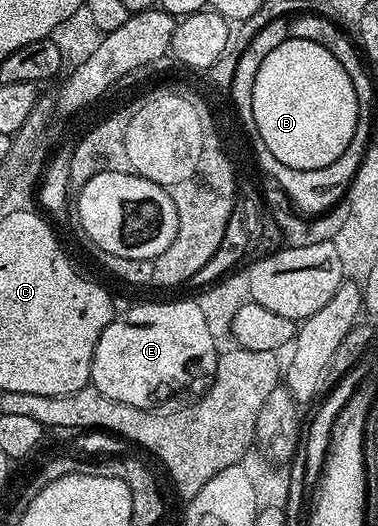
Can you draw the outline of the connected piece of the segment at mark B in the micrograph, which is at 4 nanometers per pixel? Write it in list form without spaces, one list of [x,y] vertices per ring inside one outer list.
[[[285,38],[268,57],[264,57],[263,64],[256,73],[256,82],[258,91],[254,91],[254,115],[258,115],[258,127],[262,127],[262,135],[266,135],[266,143],[270,143],[270,151],[274,151],[278,159],[286,159],[286,163],[294,163],[294,167],[322,167],[322,163],[330,163],[330,159],[334,159],[334,155],[338,155],[338,151],[346,147],[346,139],[350,139],[350,131],[354,131],[354,103],[358,100],[358,94],[352,77],[344,73],[344,65],[340,65],[340,61],[336,61],[336,57],[328,53],[328,49],[324,49],[324,45],[320,45],[318,40]]]

